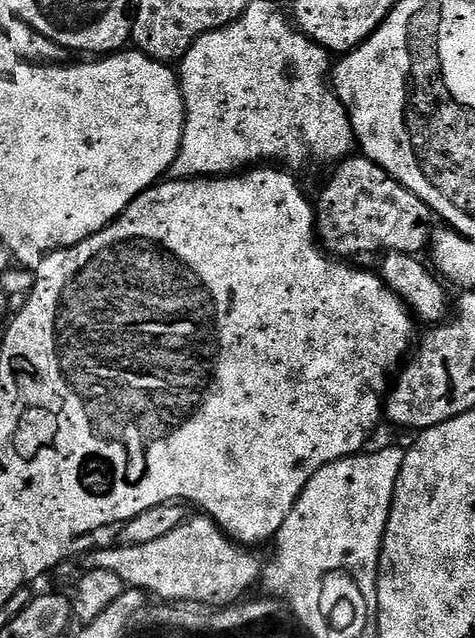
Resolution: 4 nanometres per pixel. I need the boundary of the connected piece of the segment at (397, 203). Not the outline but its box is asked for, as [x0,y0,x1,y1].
[315,157,435,265]

